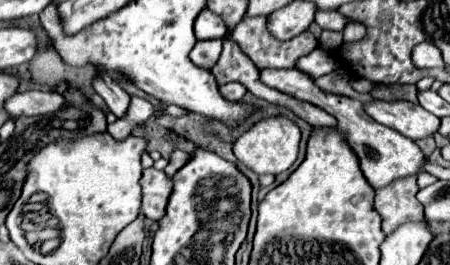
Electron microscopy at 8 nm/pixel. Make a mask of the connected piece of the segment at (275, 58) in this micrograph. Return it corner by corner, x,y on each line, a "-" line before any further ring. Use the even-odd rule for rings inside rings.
254,16
254,18
244,18
230,34
228,38
232,42
236,42
240,46
240,50
256,64
258,70
264,70
264,68
294,68
298,58
310,54
312,50
318,48
318,40
314,38
312,32
302,32
298,34
296,38
292,40
278,40
270,34
268,30
268,16

